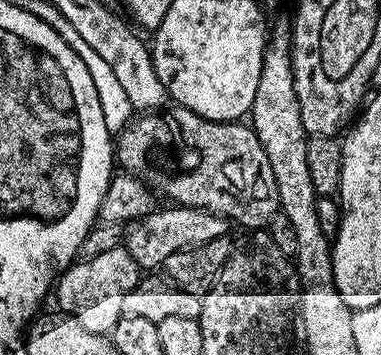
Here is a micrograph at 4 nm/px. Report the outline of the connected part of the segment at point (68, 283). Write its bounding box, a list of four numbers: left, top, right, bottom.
[55,247,139,334]

